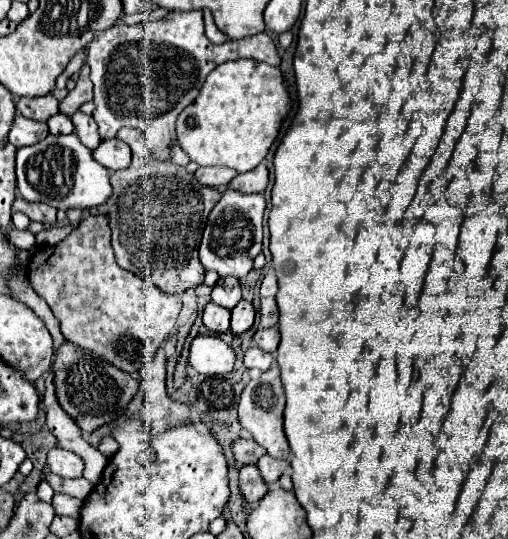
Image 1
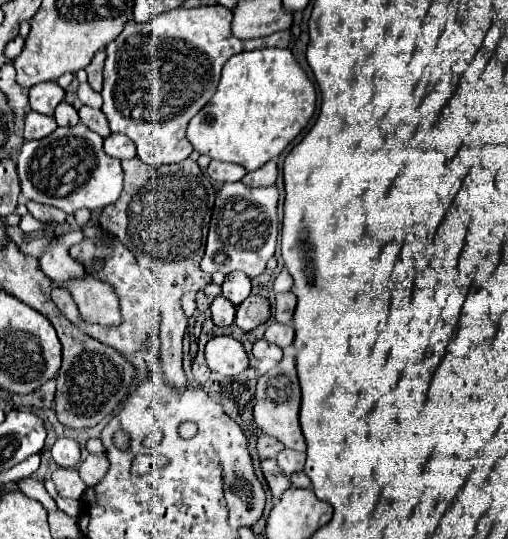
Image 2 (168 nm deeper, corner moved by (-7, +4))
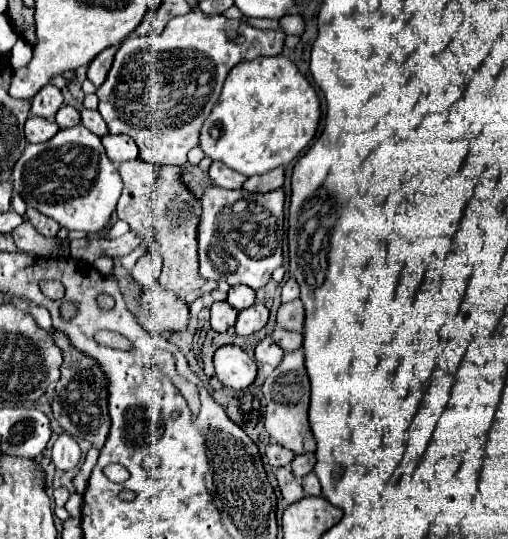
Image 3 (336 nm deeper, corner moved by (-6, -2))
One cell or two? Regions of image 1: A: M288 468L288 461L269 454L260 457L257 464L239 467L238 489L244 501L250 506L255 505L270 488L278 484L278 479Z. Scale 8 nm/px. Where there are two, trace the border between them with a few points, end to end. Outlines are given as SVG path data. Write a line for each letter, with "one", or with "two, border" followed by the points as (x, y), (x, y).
A: two, border (257, 464), (259, 476), (269, 488)

